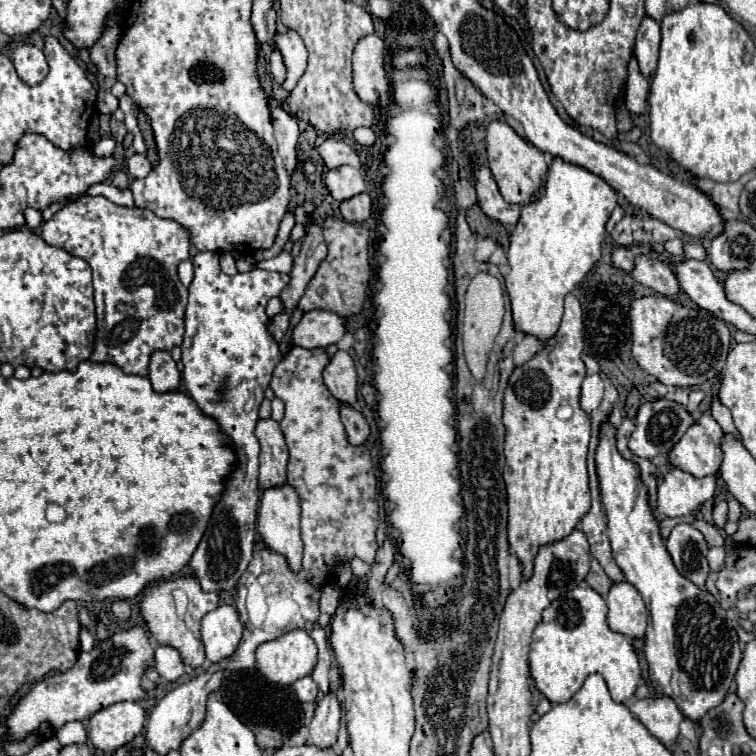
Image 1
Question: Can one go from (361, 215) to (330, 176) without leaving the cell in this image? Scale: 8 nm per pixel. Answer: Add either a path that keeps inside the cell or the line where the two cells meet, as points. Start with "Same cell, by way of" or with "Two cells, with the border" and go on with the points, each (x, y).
Two cells, with the border (339, 203), (342, 203), (344, 200), (348, 200), (348, 198), (352, 198), (352, 196), (357, 196), (362, 192), (368, 191)

